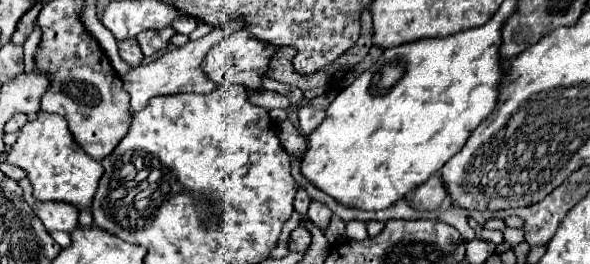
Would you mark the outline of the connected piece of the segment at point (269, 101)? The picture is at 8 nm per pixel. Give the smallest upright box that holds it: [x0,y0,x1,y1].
[249,89,289,109]

